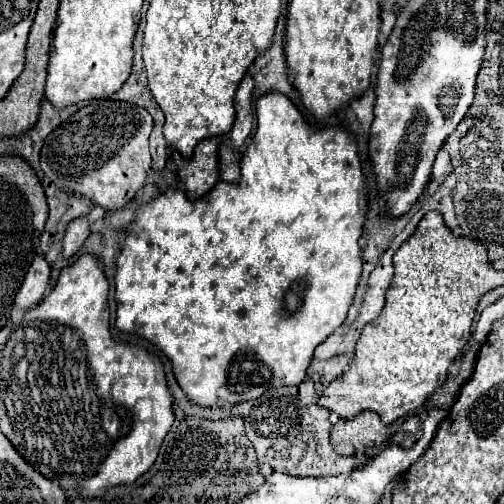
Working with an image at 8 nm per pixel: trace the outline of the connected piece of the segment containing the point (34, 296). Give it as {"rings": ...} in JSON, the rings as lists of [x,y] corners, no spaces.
{"rings":[[[36,256],[20,290],[18,290],[18,294],[16,294],[16,298],[14,298],[14,306],[22,308],[22,310],[28,310],[30,306],[34,308],[46,292],[48,280],[50,280],[50,266],[44,260],[44,256]]]}

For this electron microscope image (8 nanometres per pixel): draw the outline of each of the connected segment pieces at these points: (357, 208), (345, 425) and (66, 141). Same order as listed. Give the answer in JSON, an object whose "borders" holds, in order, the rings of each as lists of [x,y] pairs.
{"borders":[[[[268,92],[256,100],[256,120],[256,134],[240,162],[240,180],[218,182],[204,198],[198,198],[196,202],[188,200],[182,190],[170,188],[150,204],[138,208],[134,224],[128,230],[128,238],[116,262],[116,328],[120,332],[134,332],[156,344],[170,358],[180,388],[198,406],[238,404],[244,400],[254,400],[270,388],[300,384],[306,378],[306,370],[316,346],[322,344],[346,320],[362,274],[358,238],[362,236],[368,198],[364,196],[364,176],[360,170],[358,144],[354,140],[354,134],[340,126],[314,130],[304,120],[300,110],[292,104],[292,100],[280,92]]],[[[360,412],[352,420],[340,418],[330,432],[330,444],[342,456],[354,456],[356,450],[380,446],[388,440],[388,426],[376,412]]],[[[106,98],[74,106],[76,110],[68,120],[54,128],[44,140],[40,168],[56,186],[82,194],[104,210],[118,210],[126,206],[146,182],[152,162],[148,148],[152,116],[140,106]]]]}

